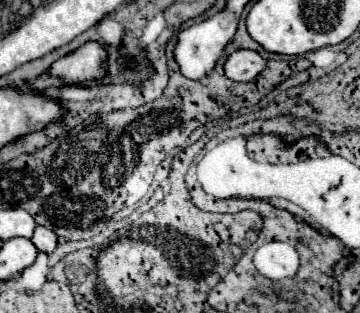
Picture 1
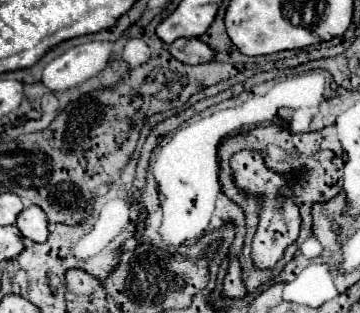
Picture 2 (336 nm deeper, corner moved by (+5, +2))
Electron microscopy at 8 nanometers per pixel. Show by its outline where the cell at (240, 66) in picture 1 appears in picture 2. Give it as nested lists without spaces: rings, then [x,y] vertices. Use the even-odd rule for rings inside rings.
[[[177,39],[171,45],[167,45],[167,51],[181,63],[187,65],[197,65],[197,63],[207,63],[211,61],[211,49],[203,45],[199,39]]]

